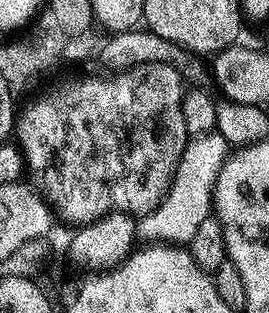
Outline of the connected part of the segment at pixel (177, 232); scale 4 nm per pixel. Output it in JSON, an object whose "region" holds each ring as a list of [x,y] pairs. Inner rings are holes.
{"region":[[[216,132],[202,138],[190,137],[185,143],[185,151],[165,199],[149,214],[140,215],[138,235],[149,244],[187,244],[195,236],[199,224],[211,217],[213,189],[230,153],[231,147],[227,140]]]}

